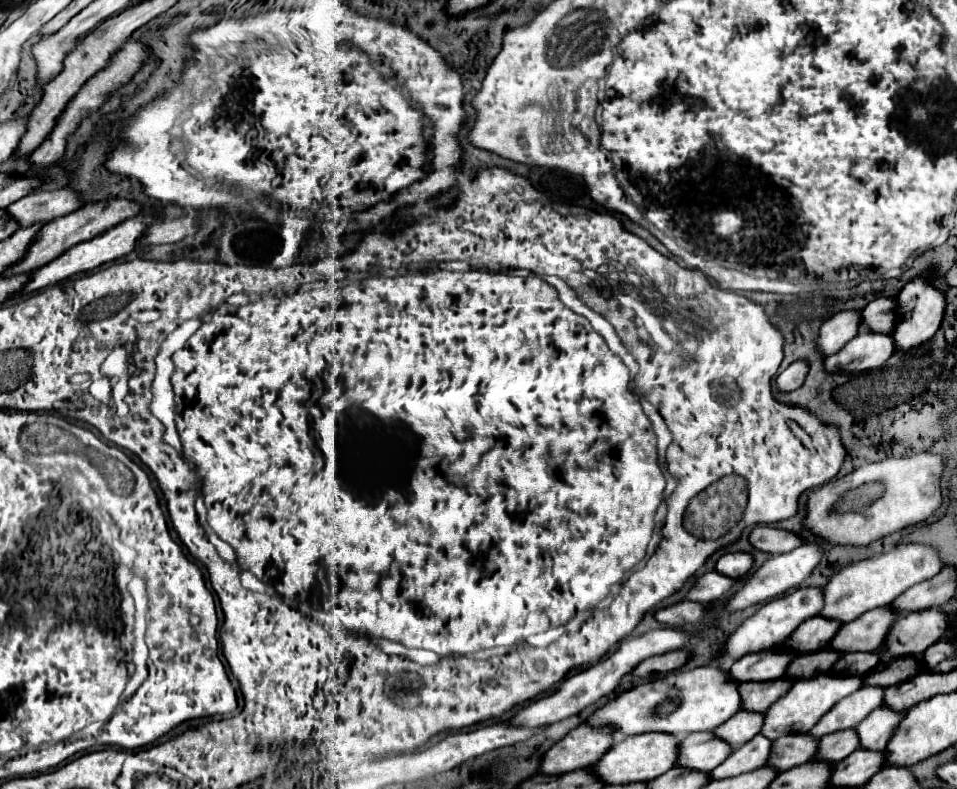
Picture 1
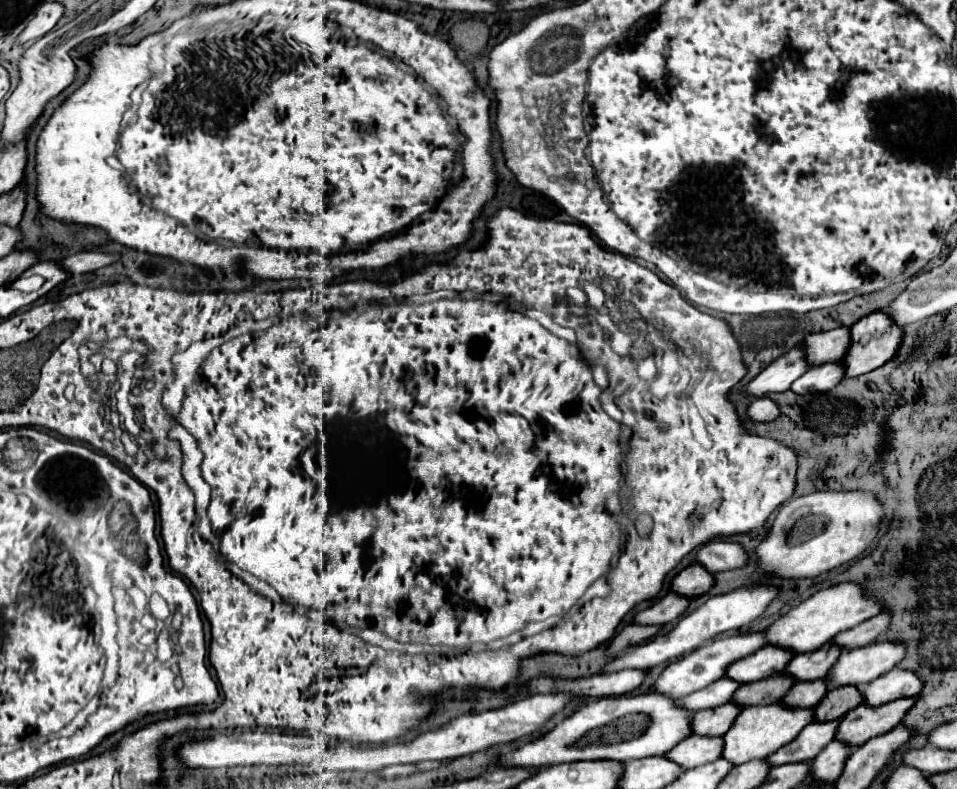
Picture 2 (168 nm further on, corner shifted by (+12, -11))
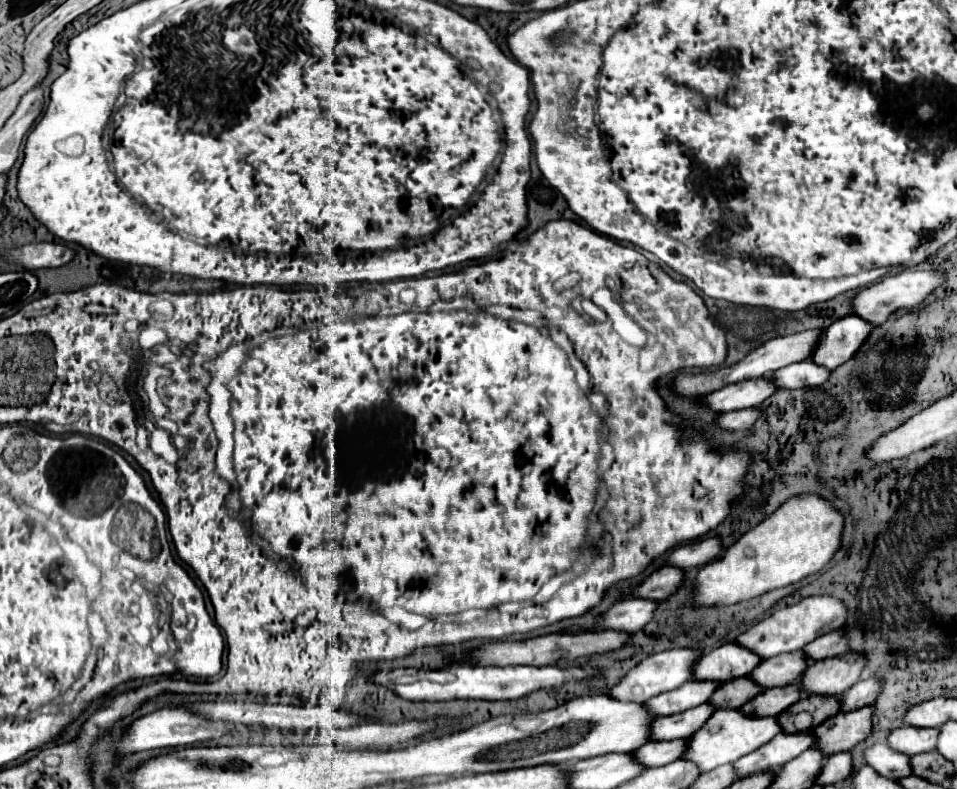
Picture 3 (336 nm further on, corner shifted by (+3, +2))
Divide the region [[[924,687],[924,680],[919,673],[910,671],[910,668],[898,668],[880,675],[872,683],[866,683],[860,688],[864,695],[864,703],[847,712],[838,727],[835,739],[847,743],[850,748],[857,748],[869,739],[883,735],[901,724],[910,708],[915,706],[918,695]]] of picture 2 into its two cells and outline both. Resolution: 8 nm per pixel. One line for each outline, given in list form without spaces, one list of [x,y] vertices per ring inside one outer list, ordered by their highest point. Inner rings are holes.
[[[898,668],[880,675],[872,683],[860,688],[866,705],[879,706],[885,703],[920,695],[924,680],[910,668]]]
[[[918,696],[902,697],[879,706],[864,702],[843,716],[835,739],[847,743],[850,748],[857,748],[900,725],[917,701]]]

